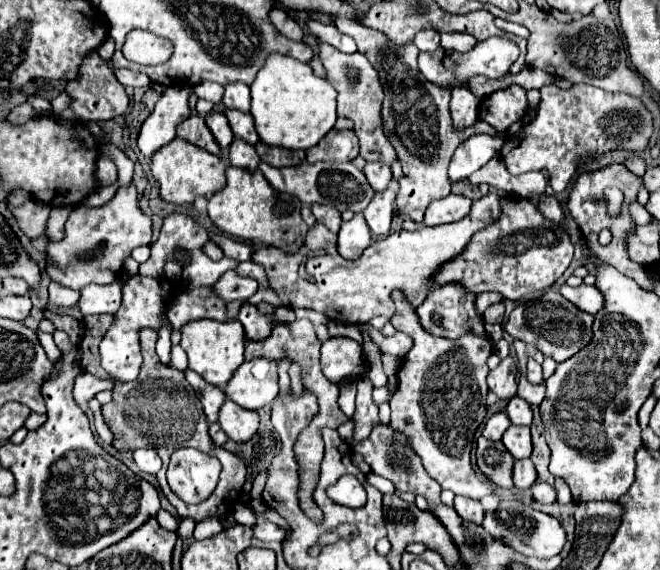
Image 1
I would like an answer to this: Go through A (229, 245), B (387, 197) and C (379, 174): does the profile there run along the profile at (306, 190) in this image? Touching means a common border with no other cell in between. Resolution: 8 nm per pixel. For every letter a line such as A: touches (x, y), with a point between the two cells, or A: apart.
A: apart
B: touches (369, 202)
C: touches (368, 182)

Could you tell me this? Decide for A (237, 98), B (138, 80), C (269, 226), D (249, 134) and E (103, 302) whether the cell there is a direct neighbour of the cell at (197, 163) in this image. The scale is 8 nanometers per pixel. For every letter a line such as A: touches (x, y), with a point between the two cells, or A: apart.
A: apart
B: apart
C: touches (223, 186)
D: apart
E: apart

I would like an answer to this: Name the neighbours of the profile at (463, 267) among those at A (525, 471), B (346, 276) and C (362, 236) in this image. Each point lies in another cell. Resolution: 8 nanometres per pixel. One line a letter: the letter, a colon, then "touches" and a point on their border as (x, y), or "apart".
A: apart
B: touches (470, 240)
C: apart

